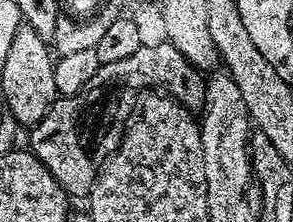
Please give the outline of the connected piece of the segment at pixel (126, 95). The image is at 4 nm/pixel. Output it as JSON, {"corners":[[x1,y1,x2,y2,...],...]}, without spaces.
{"corners":[[143,43,139,51,127,55,127,59,102,63,75,96,60,96,53,101,47,115,28,132,30,152,52,170,70,198,77,199,80,193,83,197,88,196,105,162,125,137,127,125,121,122,121,116,134,112,135,102,142,94,160,91,182,102,186,109,197,111,205,104,206,82,206,78,173,45]]}

